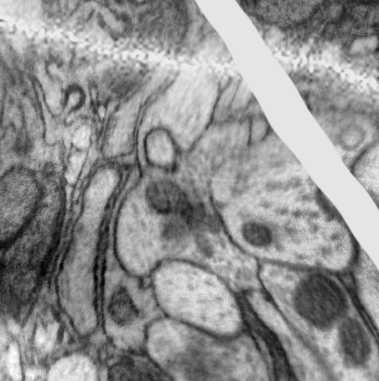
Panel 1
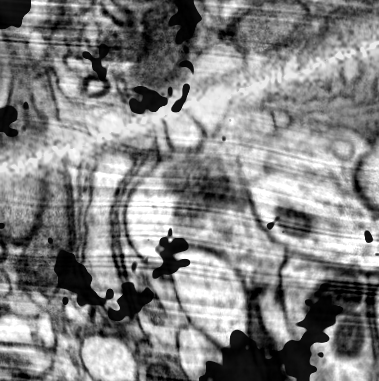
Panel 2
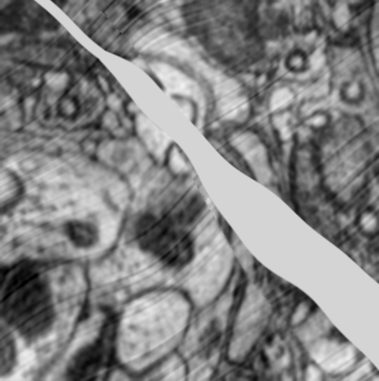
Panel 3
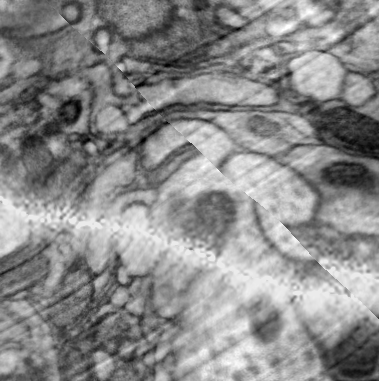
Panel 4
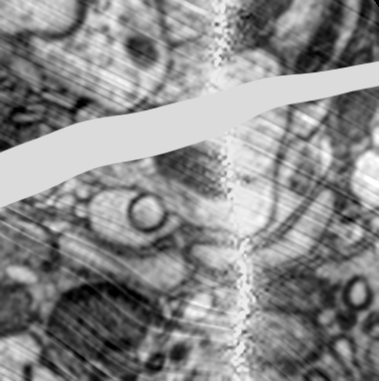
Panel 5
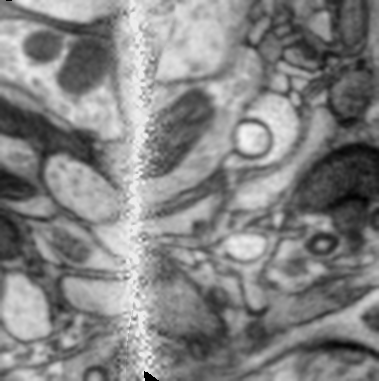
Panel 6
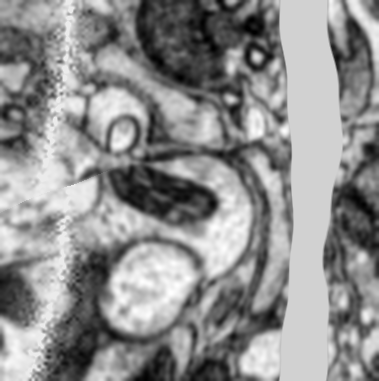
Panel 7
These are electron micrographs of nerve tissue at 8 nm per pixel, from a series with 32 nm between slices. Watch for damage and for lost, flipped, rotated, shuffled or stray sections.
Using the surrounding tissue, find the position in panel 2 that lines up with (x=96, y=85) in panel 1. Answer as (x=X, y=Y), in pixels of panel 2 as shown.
(x=122, y=78)

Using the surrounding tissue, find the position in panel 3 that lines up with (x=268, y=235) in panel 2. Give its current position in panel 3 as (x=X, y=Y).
(x=104, y=258)

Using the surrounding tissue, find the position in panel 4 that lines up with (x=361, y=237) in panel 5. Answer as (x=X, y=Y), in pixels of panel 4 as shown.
(x=268, y=49)

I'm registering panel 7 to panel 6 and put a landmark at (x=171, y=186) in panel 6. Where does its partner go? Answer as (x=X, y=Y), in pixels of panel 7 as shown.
(x=233, y=189)

